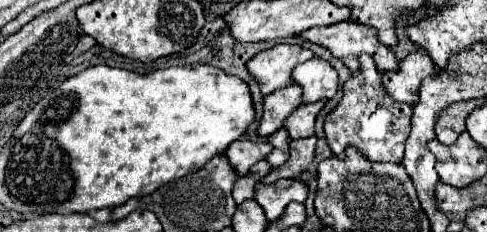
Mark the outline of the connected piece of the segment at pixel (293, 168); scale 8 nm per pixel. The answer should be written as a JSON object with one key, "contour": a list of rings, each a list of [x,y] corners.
{"contour":[[[316,136],[292,140],[290,142],[290,158],[282,166],[272,168],[264,178],[260,178],[260,182],[274,184],[278,178],[296,178],[312,162],[314,146],[316,146]]]}

